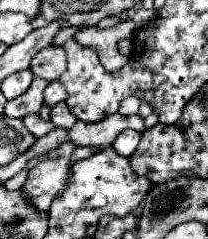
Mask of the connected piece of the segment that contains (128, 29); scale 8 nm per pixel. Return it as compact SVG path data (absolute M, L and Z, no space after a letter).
M126 19L112 29L100 29L100 27L80 29L74 33L74 39L80 45L94 49L100 57L100 63L108 71L116 71L128 61L124 55L118 53L118 41L120 39L132 39L134 35L136 35L136 25L132 19Z

